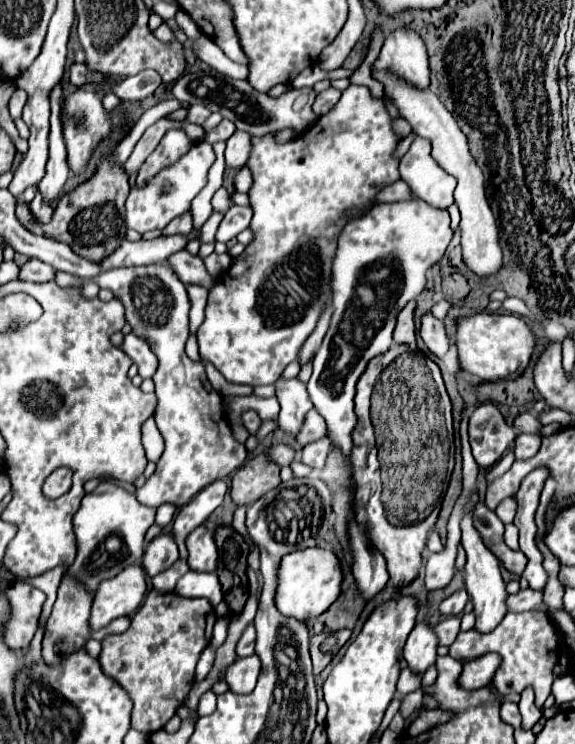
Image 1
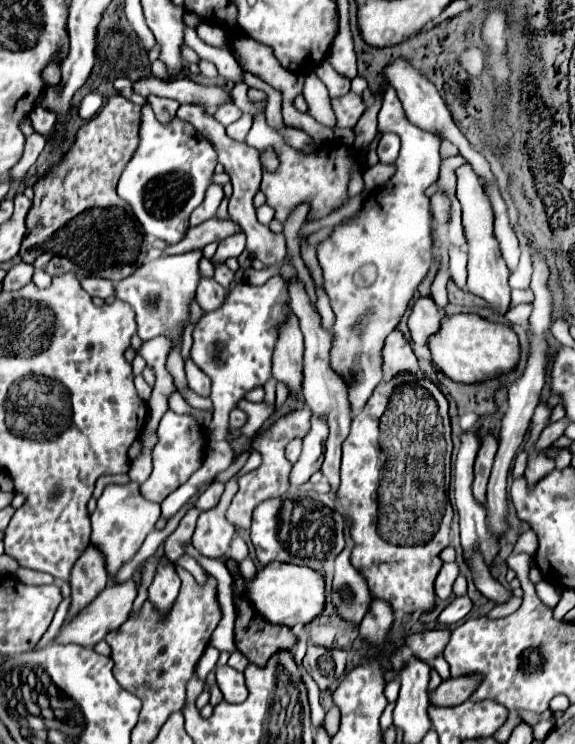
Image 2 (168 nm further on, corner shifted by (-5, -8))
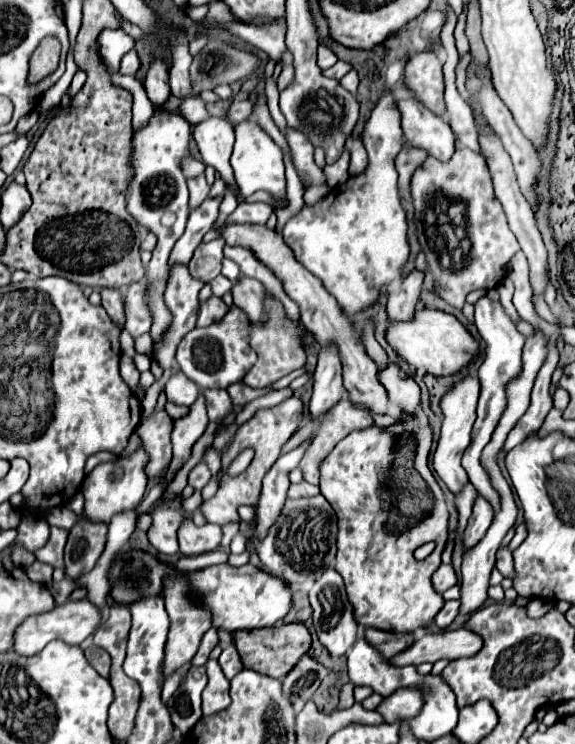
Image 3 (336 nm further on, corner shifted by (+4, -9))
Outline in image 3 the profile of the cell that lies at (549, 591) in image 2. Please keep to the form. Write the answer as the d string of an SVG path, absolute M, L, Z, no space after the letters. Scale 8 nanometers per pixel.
M503 548L497 552L497 570L505 576L505 578L511 578L515 576L515 568L513 568L513 556L509 552L509 548Z

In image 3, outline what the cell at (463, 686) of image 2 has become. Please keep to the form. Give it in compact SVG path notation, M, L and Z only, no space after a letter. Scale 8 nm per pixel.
M403 688L403 690L397 690L395 694L391 694L389 698L385 698L381 702L381 706L377 708L377 712L383 714L387 724L393 724L397 720L415 718L421 712L423 704L425 704L423 690L419 690L419 688Z

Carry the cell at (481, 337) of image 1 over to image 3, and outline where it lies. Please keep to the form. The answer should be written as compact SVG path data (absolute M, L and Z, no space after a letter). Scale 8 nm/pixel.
M419 308L411 322L391 322L387 340L393 350L413 368L421 368L433 376L453 376L477 360L479 342L471 332L453 316L441 310Z

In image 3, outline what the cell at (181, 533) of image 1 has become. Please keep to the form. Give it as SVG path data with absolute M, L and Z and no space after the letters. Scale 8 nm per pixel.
M197 464L189 474L189 486L193 486L195 490L203 490L211 478L213 478L211 470L205 464Z

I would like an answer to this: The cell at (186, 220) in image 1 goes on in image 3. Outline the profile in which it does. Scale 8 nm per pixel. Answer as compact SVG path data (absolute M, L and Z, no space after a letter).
M205 176L193 178L193 180L189 180L187 184L189 184L189 194L191 194L191 198L189 198L189 208L193 210L193 208L197 208L197 206L209 196L209 184L207 184Z

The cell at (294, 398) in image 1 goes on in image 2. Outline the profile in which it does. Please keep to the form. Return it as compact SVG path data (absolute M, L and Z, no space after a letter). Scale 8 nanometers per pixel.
M288 307L288 321L280 327L280 337L272 355L272 377L284 381L296 395L300 395L302 387L302 353L304 337L300 333L296 315Z

